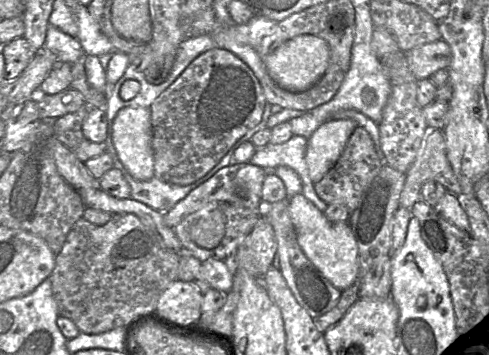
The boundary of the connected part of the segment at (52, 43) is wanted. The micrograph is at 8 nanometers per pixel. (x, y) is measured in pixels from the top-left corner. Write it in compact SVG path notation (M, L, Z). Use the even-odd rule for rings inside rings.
M49 24L46 32L44 50L51 53L57 61L73 63L86 54L77 38Z

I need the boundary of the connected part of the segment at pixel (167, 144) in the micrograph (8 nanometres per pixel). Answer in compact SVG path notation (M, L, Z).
M219 47L203 52L151 104L154 177L180 186L198 181L241 137L260 123L266 103L259 80L237 55Z

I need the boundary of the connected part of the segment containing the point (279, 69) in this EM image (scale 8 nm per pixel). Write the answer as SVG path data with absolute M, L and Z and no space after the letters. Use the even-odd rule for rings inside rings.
M304 34L285 41L263 62L269 76L280 87L292 92L303 92L314 86L324 75L329 59L328 43L316 35Z

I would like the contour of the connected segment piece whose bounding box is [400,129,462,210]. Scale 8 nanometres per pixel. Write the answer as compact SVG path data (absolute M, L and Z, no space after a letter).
M428 131L423 146L413 165L406 173L405 185L400 195L400 207L412 209L421 199L421 190L428 181L442 184L455 196L462 195L462 188L447 157L444 132Z

